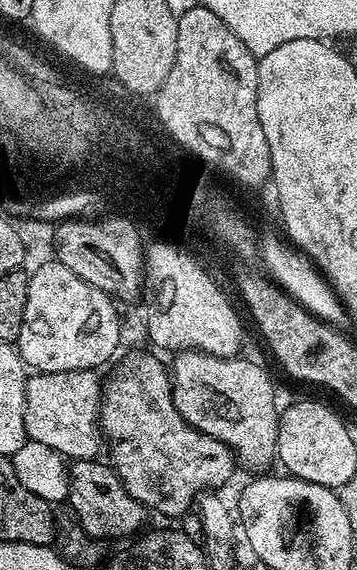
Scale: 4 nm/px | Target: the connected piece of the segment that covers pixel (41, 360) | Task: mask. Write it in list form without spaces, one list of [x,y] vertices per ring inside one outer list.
[[[50,261],[29,274],[29,297],[25,300],[25,320],[21,320],[17,343],[19,356],[24,367],[41,374],[98,371],[99,366],[116,357],[115,349],[119,346],[116,303],[111,295],[81,280],[81,276],[65,268],[65,264]]]

